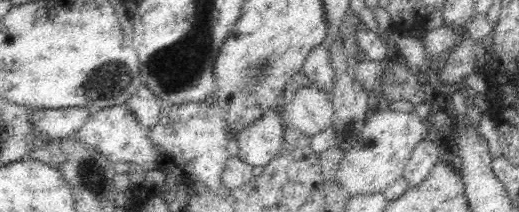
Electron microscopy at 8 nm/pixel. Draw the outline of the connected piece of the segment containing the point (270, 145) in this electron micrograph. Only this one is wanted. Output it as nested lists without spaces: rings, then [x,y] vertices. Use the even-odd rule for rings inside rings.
[[[271,109],[235,136],[238,139],[238,158],[253,167],[265,167],[280,152],[284,127],[282,113]]]

